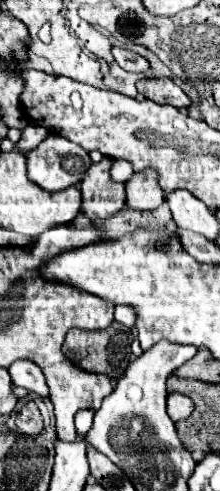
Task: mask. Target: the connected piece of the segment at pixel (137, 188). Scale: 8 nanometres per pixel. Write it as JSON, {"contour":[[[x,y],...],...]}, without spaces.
{"contour":[[[146,168],[126,182],[126,206],[136,210],[154,210],[164,202],[164,190],[158,184],[158,172]]]}

